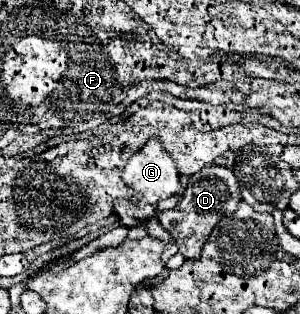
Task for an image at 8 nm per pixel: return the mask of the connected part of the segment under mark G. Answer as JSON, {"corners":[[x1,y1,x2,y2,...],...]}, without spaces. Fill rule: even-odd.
{"corners":[[151,138,137,154,133,154,127,160,121,178,131,190,137,192,133,198,115,200,115,212,119,216,119,222,127,228,135,228,135,226,141,226,141,224,153,220,157,216,157,202,163,198,169,198,181,190,175,162,165,154,165,150,161,150,161,142,157,142,157,138]]}

